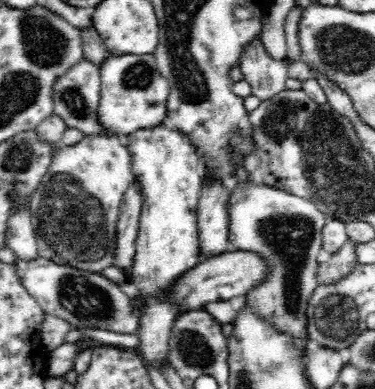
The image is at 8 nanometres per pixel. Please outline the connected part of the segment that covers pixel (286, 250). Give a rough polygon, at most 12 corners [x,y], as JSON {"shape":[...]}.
{"shape":[[233,186],[229,235],[269,280],[247,301],[311,349],[307,303],[327,215],[314,201]]}

